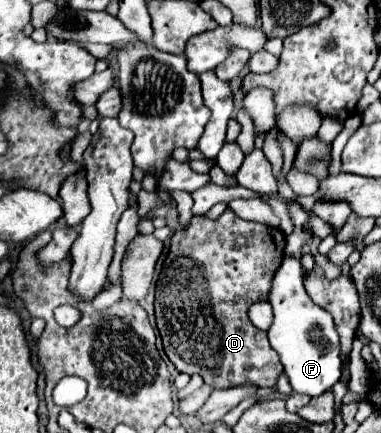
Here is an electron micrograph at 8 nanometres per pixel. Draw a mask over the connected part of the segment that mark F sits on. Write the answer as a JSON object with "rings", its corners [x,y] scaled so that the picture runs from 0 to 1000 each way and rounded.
{"rings":[[[745,591],[740,614],[719,637],[709,702],[719,711],[719,744],[703,762],[703,785],[730,813],[735,836],[745,845],[745,864],[756,868],[772,905],[808,915],[840,915],[861,905],[892,878],[898,864],[887,771],[877,762],[871,730],[850,711],[829,707],[803,679],[793,656],[793,610],[782,596]]]}

